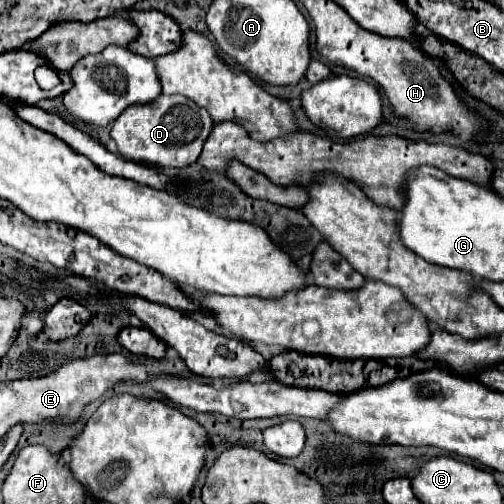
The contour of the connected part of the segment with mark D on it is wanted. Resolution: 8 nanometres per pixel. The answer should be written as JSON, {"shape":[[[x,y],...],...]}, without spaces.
{"shape":[[[160,95],[146,105],[132,105],[112,123],[112,139],[118,145],[118,155],[136,163],[158,167],[186,167],[194,163],[212,129],[212,119],[206,109],[182,95]]]}

